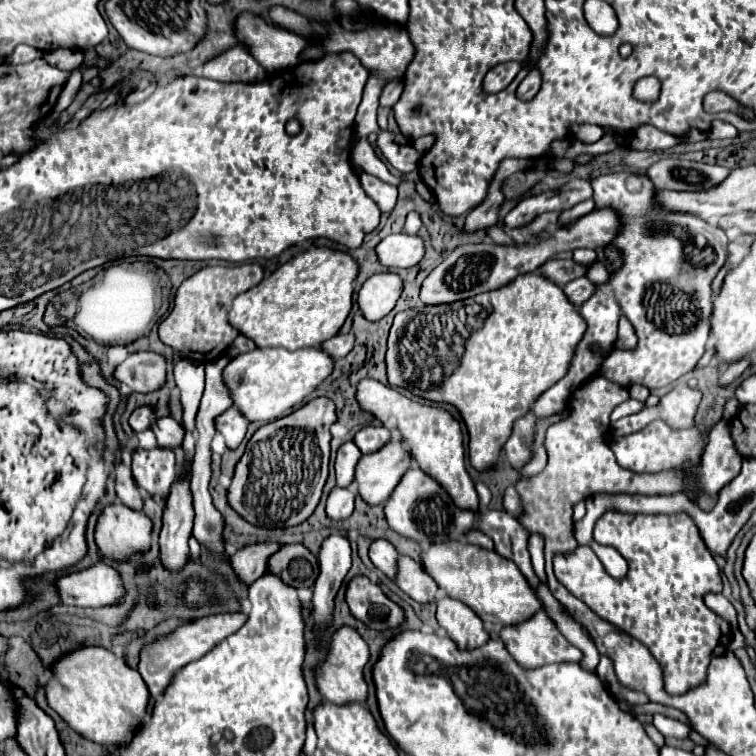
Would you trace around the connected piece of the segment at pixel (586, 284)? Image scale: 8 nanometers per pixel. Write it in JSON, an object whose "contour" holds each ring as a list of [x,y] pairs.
{"contour":[[[580,276],[580,278],[576,278],[576,280],[570,280],[566,286],[562,286],[566,298],[568,298],[574,306],[584,304],[584,302],[592,296],[594,288],[596,288],[596,286],[594,286],[586,276]]]}

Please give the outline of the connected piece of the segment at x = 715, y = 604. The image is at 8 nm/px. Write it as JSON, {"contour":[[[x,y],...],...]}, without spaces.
{"contour":[[[706,594],[704,600],[706,600],[706,606],[712,608],[716,614],[720,614],[732,629],[738,628],[737,612],[722,594]]]}

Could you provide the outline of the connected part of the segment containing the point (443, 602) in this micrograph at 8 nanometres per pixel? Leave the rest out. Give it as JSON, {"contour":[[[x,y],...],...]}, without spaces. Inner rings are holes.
{"contour":[[[442,596],[436,602],[436,620],[446,630],[448,638],[458,644],[458,648],[480,648],[480,644],[486,644],[490,640],[488,632],[484,630],[482,620],[474,614],[474,610],[460,600],[454,600],[450,596]]]}

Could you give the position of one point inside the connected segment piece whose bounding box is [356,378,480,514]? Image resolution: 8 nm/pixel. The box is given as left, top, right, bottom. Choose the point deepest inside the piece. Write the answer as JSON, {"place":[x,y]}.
{"place":[434,439]}

